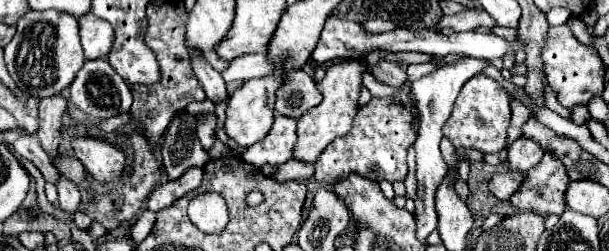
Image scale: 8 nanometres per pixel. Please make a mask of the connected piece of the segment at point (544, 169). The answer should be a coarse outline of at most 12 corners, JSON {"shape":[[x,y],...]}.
{"shape":[[553,150],[523,174],[513,206],[563,214],[567,170]]}

